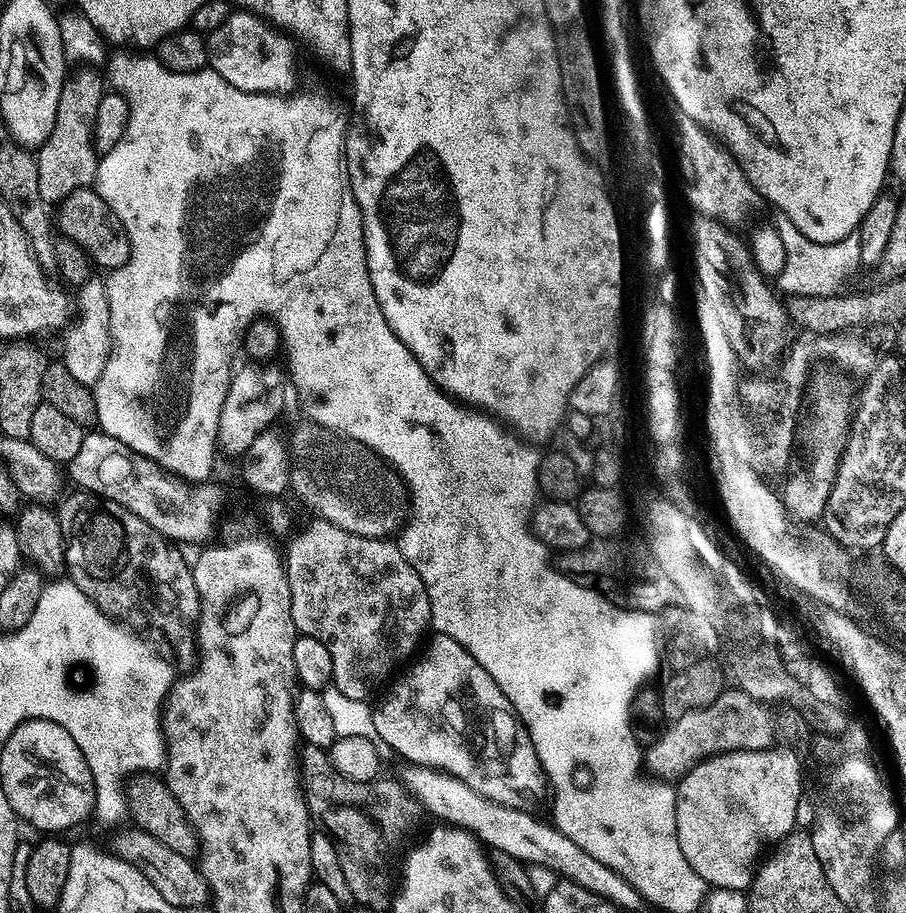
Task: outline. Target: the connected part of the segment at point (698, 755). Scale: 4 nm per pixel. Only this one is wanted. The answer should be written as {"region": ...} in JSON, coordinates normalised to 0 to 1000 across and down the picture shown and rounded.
{"region":[[[796,763],[784,774],[764,779],[738,792],[737,798],[733,803],[730,801],[722,815],[710,825],[710,840],[715,840],[725,855],[748,857],[762,842],[786,828],[851,818],[857,806],[853,783],[837,771],[823,778],[808,770],[805,765]]]}

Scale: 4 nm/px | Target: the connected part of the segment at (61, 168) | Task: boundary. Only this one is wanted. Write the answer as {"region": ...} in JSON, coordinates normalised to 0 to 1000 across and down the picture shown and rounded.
{"region":[[[84,72],[84,74],[74,80],[71,84],[68,101],[64,103],[64,125],[60,129],[60,142],[55,142],[55,151],[44,159],[39,168],[40,181],[42,182],[42,205],[43,211],[53,226],[65,225],[66,220],[86,208],[96,206],[105,198],[106,182],[108,179],[108,168],[102,161],[102,138],[104,129],[108,123],[108,112],[113,112],[117,100],[117,88],[114,82],[110,83],[105,73]]]}

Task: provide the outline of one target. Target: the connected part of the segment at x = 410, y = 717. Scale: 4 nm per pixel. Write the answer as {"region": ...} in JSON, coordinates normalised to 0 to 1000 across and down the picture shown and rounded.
{"region":[[[485,694],[478,698],[477,702],[471,702],[472,711],[470,705],[462,715],[464,723],[456,722],[456,727],[450,733],[447,731],[427,750],[428,759],[421,765],[419,772],[415,771],[411,775],[412,803],[425,820],[434,819],[444,831],[450,832],[446,835],[451,838],[494,846],[514,861],[519,861],[519,865],[528,865],[528,870],[554,883],[591,886],[591,881],[600,876],[603,851],[589,817],[583,811],[582,802],[563,779],[561,767],[550,756],[541,738],[536,738],[536,734],[532,734],[532,729],[523,725],[520,716],[510,708],[506,708],[501,699]]]}

